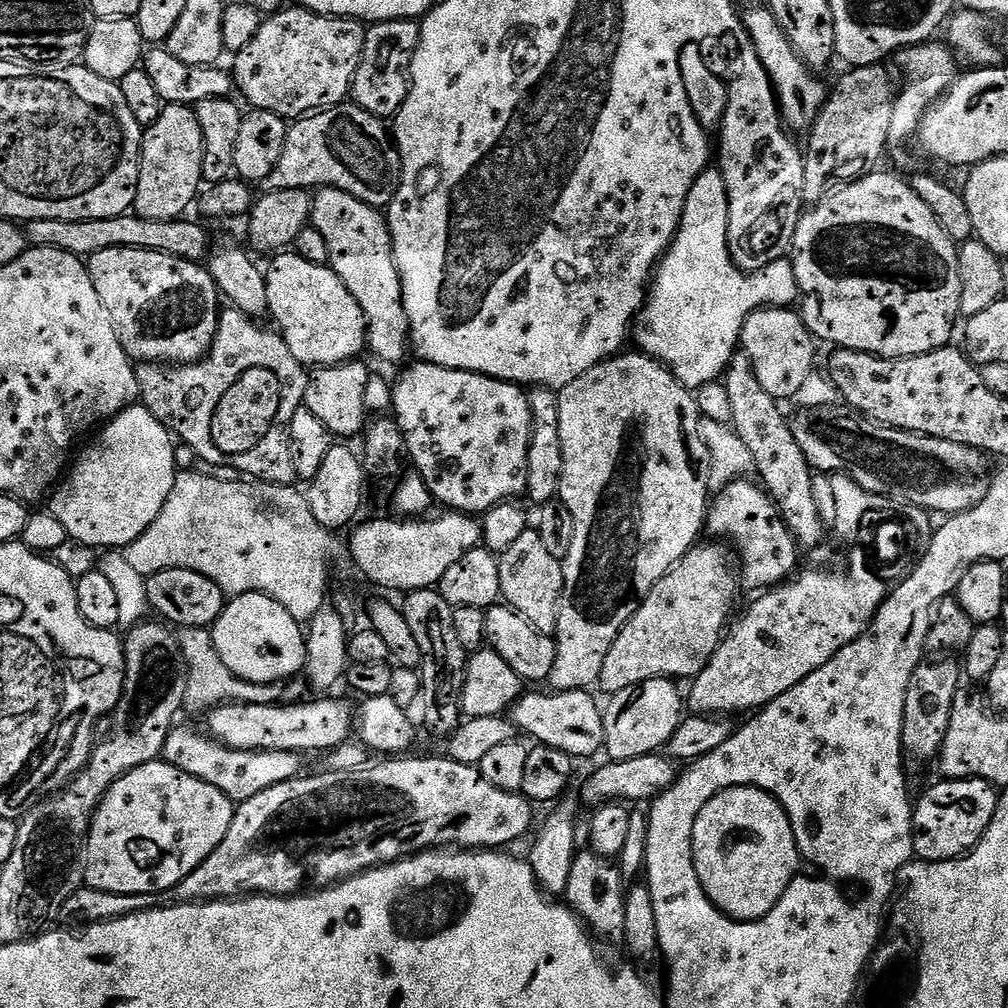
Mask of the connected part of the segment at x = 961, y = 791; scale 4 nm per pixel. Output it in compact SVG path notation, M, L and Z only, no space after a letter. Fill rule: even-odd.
M947 778L939 782L926 789L924 797L917 799L912 809L914 853L930 864L967 856L986 834L998 807L998 792L990 782Z

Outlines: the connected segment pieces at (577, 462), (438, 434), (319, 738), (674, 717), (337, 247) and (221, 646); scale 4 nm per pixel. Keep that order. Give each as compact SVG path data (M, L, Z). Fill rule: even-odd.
M639 350L625 351L609 359L595 364L582 378L574 378L570 386L559 389L558 395L558 434L562 442L562 478L558 498L570 510L574 517L574 539L570 542L570 554L564 559L564 589L558 610L558 626L556 627L556 661L554 670L550 670L546 684L552 692L582 692L599 685L602 666L606 662L606 654L610 654L610 646L618 638L620 631L630 622L630 618L640 609L640 603L647 598L650 590L658 586L658 582L678 563L692 548L697 547L700 531L706 528L706 517L710 507L710 473L712 459L702 442L700 433L700 405L697 397L683 382L672 373L667 364L645 356Z
M416 362L401 374L400 381L395 381L391 411L404 439L407 459L412 459L413 469L424 479L437 505L445 504L445 509L454 512L483 514L527 493L526 458L530 454L532 415L528 392L521 385L495 380L481 372L459 372L456 368Z
M308 700L305 704L221 704L207 713L207 731L226 746L251 752L321 752L327 754L339 744L349 743L354 732L354 704L348 700Z
M661 678L659 680L647 680L638 686L630 686L626 690L615 693L611 697L612 700L603 709L604 729L606 730L606 738L604 739L604 748L609 752L612 760L629 760L630 758L638 758L645 756L651 752L659 753L661 749L667 745L670 737L676 733L680 721L686 712L686 700L676 689L677 681L672 678Z
M322 188L312 196L311 227L326 238L326 250L328 251L328 264L342 278L346 290L354 294L358 306L362 306L362 314L368 319L368 348L380 360L388 364L396 364L407 352L410 352L410 333L408 331L408 319L404 313L404 295L402 294L402 282L398 274L398 266L394 262L394 250L392 249L392 235L388 229L388 221L385 213L371 204L354 198L348 192L337 188Z
M251 592L245 596L231 597L210 631L214 646L218 650L218 658L226 662L226 666L234 675L255 684L274 684L298 675L303 670L304 663L305 668L309 663L310 648L309 645L308 648L304 645L304 632L300 628L303 628L301 621L294 619L274 598L262 592Z

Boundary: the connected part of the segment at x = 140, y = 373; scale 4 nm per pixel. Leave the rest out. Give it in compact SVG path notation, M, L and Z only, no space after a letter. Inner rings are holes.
M228 306L220 313L220 321L216 327L216 337L212 343L212 348L201 360L195 364L150 364L140 362L135 365L136 381L138 382L139 403L158 418L168 431L181 445L185 444L194 455L204 464L213 464L223 468L232 468L237 474L243 474L248 478L255 478L265 484L286 484L295 485L297 483L294 462L290 458L290 446L288 445L288 427L290 418L294 418L294 410L302 406L282 406L278 424L274 422L274 430L270 436L246 458L240 456L222 456L218 450L212 450L210 446L210 434L208 434L208 424L212 410L222 396L224 388L240 374L242 368L252 366L252 364L300 364L294 354L290 354L290 346L286 346L284 337L279 331L271 327L263 328L260 322L253 317L242 314L237 308Z

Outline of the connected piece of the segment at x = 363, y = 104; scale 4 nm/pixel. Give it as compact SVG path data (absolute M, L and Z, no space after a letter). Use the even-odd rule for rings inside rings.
M381 20L364 33L364 53L352 79L351 99L372 116L392 118L408 97L412 59L420 45L416 20Z

